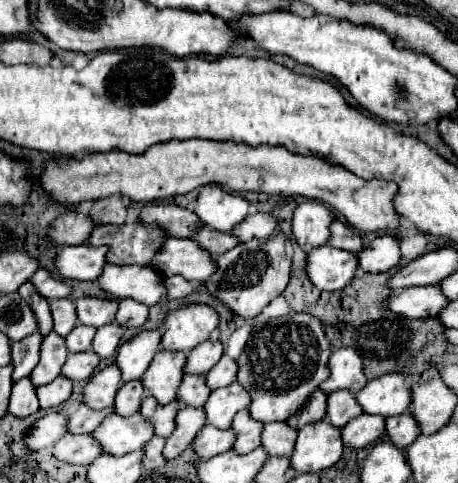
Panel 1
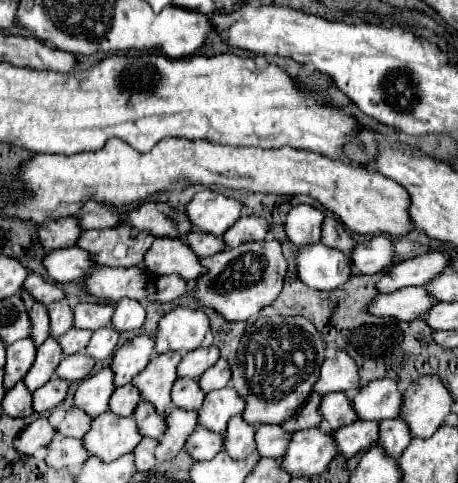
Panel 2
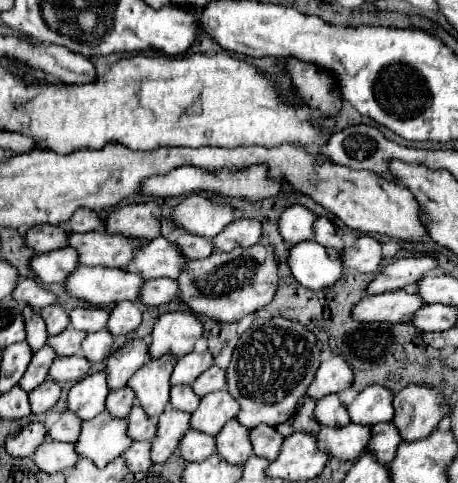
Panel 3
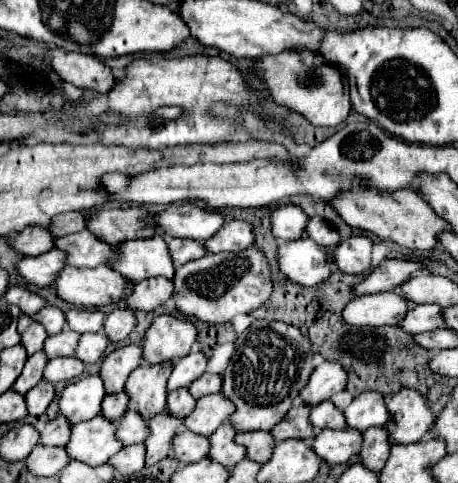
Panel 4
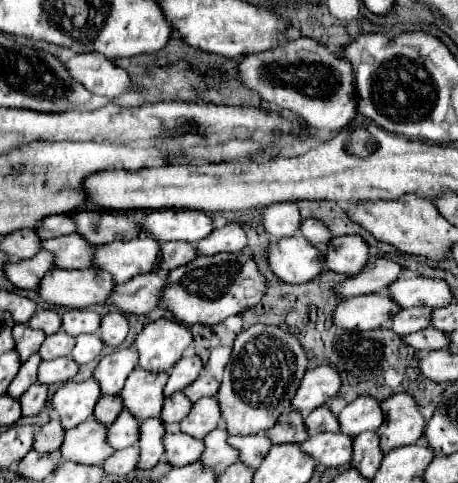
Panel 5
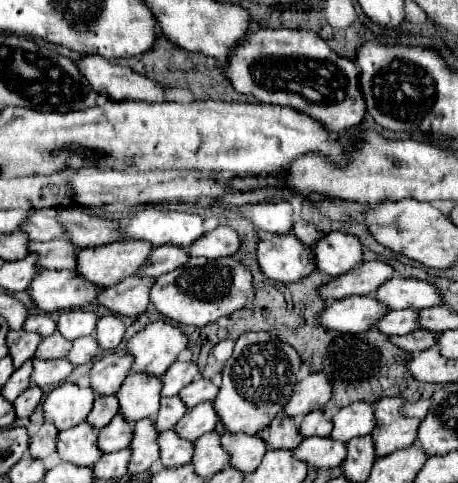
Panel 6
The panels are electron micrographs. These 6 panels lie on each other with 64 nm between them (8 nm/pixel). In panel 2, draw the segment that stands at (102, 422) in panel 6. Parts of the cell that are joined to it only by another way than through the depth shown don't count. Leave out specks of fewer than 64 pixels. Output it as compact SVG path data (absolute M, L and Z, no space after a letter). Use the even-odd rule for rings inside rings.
M124 384L116 388L116 392L112 394L110 410L116 416L132 416L138 402L140 402L140 390L134 384Z

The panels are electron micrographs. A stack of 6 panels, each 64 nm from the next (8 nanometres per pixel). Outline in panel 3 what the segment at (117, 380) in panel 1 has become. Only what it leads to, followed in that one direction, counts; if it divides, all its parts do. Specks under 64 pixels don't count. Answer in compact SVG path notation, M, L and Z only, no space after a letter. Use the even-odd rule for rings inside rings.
M106 372L86 376L68 394L68 410L76 412L82 420L92 420L106 410L106 396L110 394Z

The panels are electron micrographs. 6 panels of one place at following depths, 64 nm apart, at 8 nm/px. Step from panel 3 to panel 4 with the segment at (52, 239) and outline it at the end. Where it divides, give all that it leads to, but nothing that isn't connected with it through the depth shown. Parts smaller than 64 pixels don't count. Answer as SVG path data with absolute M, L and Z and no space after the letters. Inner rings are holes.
M34 226L34 228L24 228L22 232L18 232L14 236L12 248L22 252L24 256L36 256L36 254L44 254L44 252L52 250L54 242L56 242L56 238L52 236L52 232L48 228Z

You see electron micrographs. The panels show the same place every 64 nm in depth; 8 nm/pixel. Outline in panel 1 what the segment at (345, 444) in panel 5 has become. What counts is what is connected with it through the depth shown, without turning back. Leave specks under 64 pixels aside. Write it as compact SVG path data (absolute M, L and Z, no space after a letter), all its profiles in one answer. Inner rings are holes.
M360 414L358 418L352 418L344 430L342 430L342 440L348 448L366 448L380 440L384 436L384 418L374 416L374 414Z

